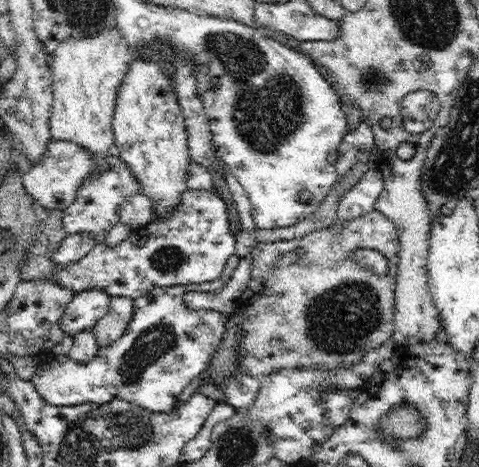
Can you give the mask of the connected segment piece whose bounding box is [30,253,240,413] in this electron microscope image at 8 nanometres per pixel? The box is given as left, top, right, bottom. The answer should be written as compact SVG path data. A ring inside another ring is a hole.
M234 253L228 258L222 276L212 282L154 287L135 298L126 334L108 348L99 348L90 362L83 364L68 355L56 355L46 366L38 367L30 382L42 401L51 406L77 406L105 404L118 398L152 413L171 412L178 404L176 397L205 371L216 355L229 322L220 311L186 307L184 294L218 292L233 279L239 260Z

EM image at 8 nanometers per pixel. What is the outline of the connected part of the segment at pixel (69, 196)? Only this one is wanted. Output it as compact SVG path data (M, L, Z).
M52 138L42 160L33 167L29 164L23 169L22 185L26 194L32 197L33 204L40 205L45 211L53 208L64 210L74 202L79 188L92 170L92 164L92 154L82 146L77 146L74 142L55 141Z

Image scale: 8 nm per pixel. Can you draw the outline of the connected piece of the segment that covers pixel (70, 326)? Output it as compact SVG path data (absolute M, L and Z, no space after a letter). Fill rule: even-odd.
M102 289L76 293L60 319L61 330L72 337L93 330L93 326L110 310L111 296Z

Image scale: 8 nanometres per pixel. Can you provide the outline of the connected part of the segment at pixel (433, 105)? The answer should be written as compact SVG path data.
M422 89L408 93L399 104L403 127L413 135L431 130L441 109L434 93Z

